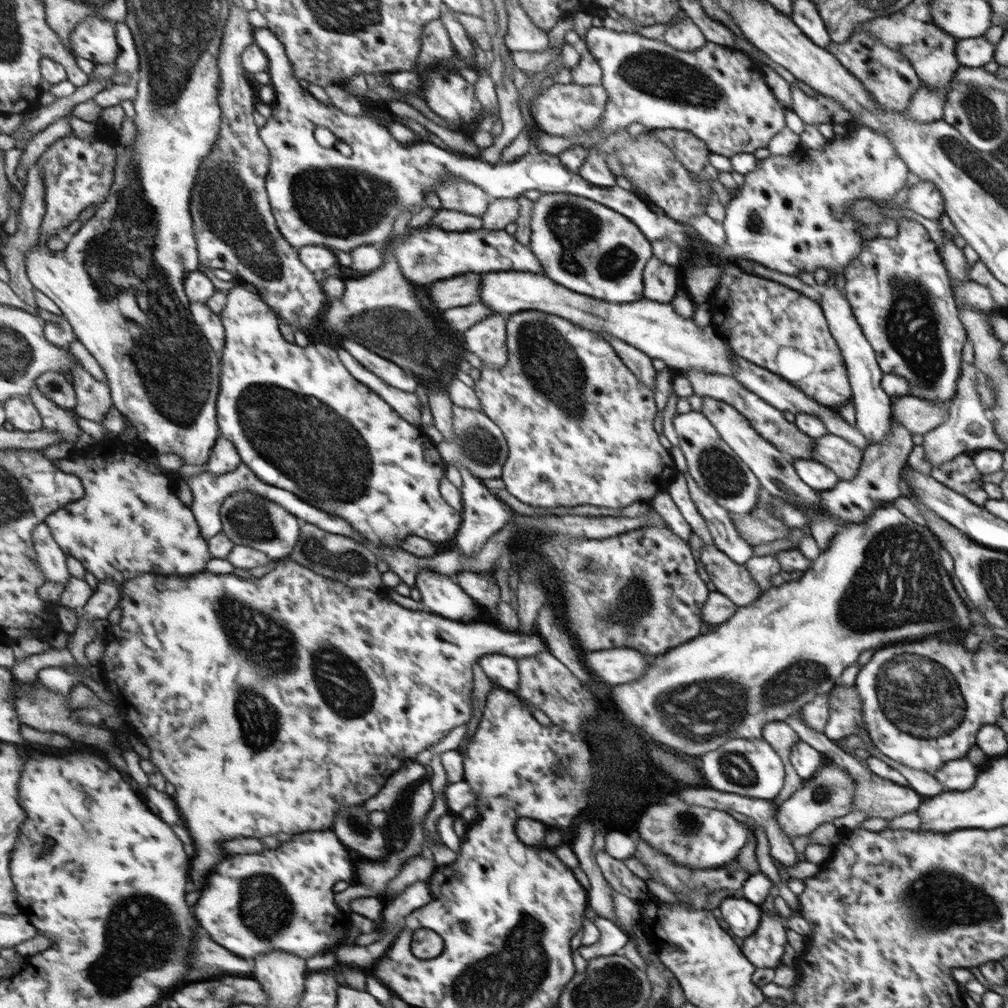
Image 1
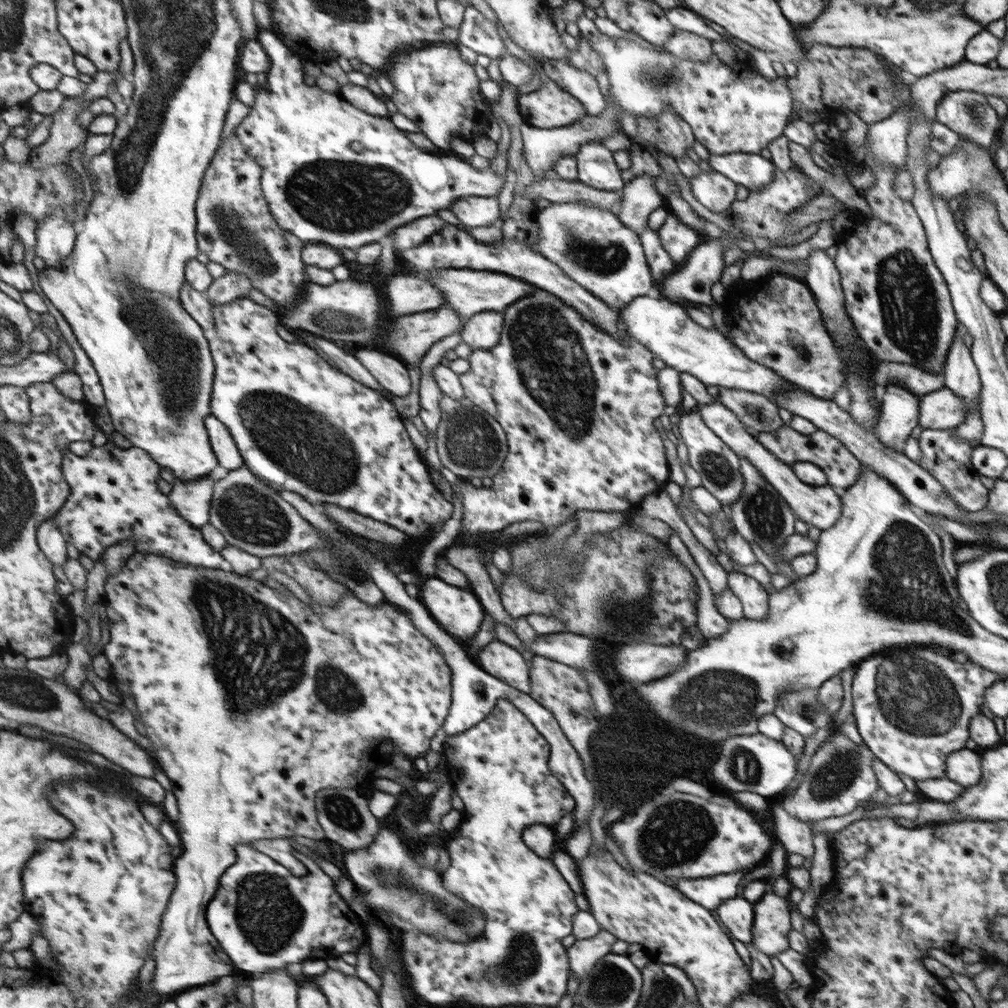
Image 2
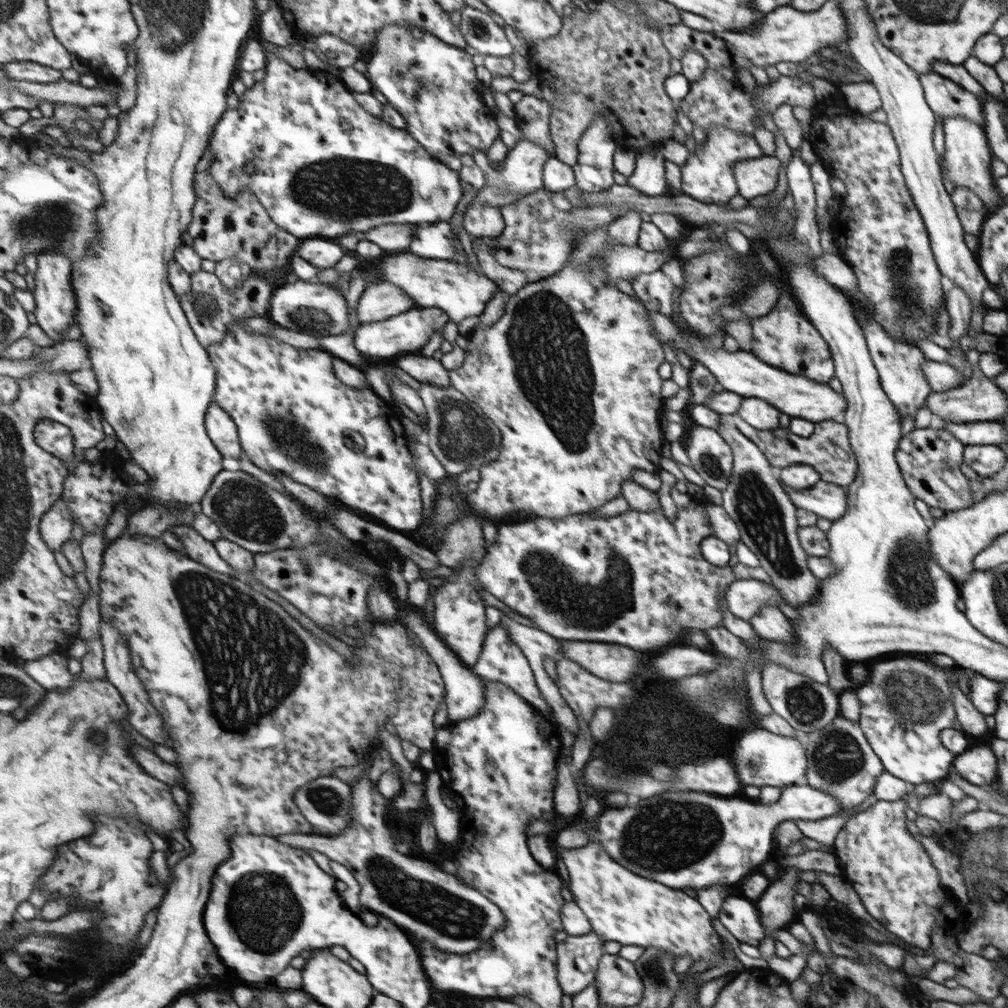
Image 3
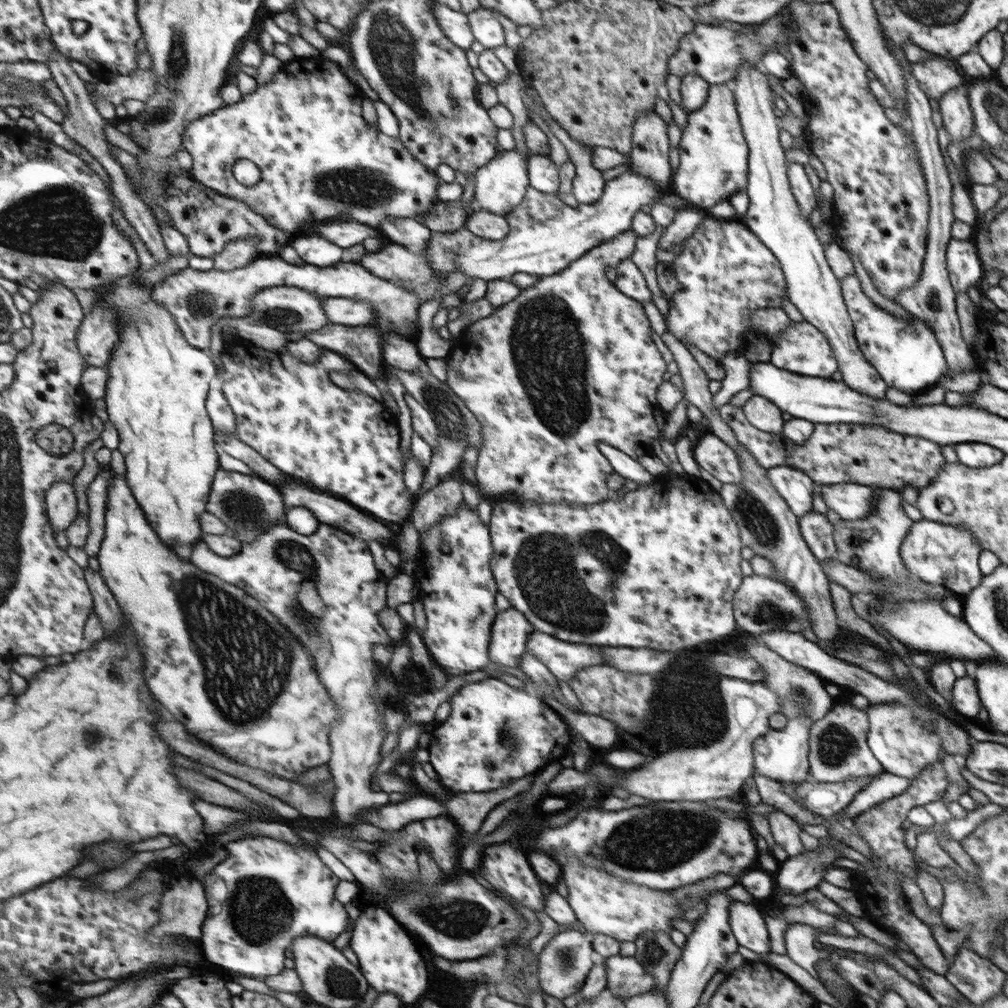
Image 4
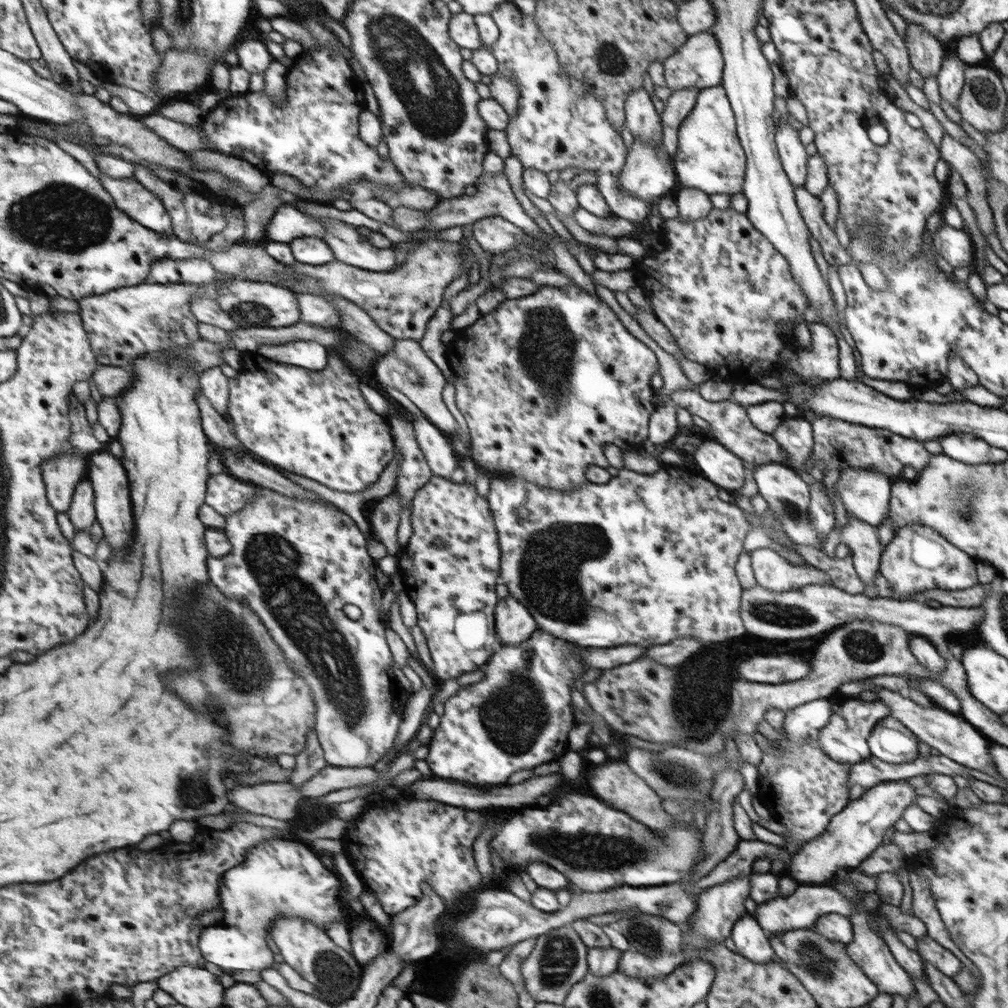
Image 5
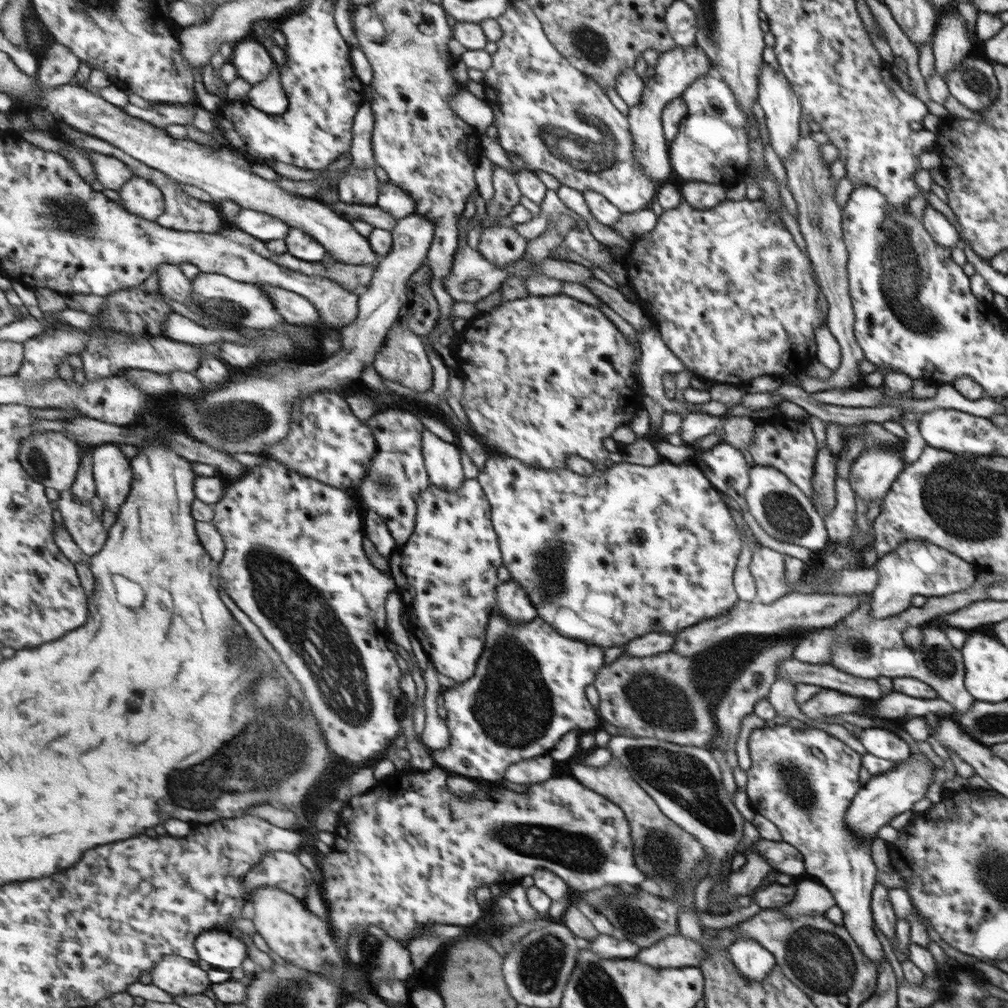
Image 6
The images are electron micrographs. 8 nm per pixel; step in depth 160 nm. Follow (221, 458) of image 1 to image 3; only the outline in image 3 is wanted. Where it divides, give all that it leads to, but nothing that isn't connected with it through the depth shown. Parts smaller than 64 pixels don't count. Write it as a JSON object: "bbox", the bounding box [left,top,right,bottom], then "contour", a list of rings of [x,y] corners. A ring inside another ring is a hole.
{"bbox":[206,399,245,460],"contour":[[[216,399],[209,407],[206,424],[209,436],[212,437],[213,442],[225,457],[238,460],[245,456],[245,450],[240,443],[237,423],[226,410],[216,403]]]}

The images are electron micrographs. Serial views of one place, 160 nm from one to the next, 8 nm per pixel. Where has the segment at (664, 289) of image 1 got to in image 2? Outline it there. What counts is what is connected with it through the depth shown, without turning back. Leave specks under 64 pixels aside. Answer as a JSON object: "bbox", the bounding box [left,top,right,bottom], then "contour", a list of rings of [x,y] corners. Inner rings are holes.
{"bbox":[639,229,674,284],"contour":[[[650,229],[645,230],[639,238],[640,244],[643,246],[644,256],[648,258],[648,264],[651,266],[653,283],[660,284],[668,274],[671,274],[674,262],[663,251],[656,232]]]}

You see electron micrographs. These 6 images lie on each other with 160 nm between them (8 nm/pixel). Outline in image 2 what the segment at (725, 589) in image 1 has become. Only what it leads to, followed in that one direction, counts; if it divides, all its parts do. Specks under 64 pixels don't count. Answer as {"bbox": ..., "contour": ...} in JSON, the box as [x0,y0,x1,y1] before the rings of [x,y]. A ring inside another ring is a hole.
{"bbox":[726,570,768,619],"contour":[[[733,570],[726,573],[726,589],[739,600],[746,619],[760,619],[767,614],[768,594],[755,579]]]}

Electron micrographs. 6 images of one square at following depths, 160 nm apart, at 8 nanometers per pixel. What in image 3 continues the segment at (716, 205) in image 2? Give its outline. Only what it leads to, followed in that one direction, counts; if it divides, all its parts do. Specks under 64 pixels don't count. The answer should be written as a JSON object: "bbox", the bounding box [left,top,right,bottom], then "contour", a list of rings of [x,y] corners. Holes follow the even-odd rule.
{"bbox":[680,124,764,204],"contour":[[[722,124],[710,126],[705,133],[707,136],[705,143],[701,147],[696,146],[695,153],[689,154],[680,167],[681,192],[705,204],[726,204],[732,196],[739,193],[733,175],[733,164],[740,160],[762,157],[764,153],[753,136],[740,134]]]}

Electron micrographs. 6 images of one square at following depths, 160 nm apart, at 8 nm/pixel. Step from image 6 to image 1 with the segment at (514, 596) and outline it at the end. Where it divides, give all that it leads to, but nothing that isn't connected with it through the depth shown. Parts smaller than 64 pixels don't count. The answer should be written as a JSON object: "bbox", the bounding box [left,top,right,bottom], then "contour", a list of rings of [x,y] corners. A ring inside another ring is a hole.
{"bbox":[478,653,519,692],"contour":[[[493,653],[482,656],[478,664],[493,687],[513,692],[519,686],[519,668],[515,657]]]}

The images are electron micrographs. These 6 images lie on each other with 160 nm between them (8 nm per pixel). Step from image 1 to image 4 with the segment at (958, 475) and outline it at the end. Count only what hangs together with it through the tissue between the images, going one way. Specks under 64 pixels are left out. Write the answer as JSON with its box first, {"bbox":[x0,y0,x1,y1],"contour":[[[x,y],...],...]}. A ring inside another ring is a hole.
{"bbox":[717,402,946,490],"contour":[[[728,402],[717,408],[719,416],[730,426],[734,432],[737,442],[743,445],[753,456],[754,459],[763,467],[790,466],[802,470],[812,482],[821,485],[852,482],[853,484],[885,486],[894,490],[903,490],[905,486],[913,486],[920,490],[936,477],[937,471],[946,463],[941,455],[941,445],[931,440],[919,437],[902,435],[877,424],[875,425],[856,425],[833,423],[815,424],[812,435],[803,444],[790,441],[785,435],[780,433],[769,433],[755,428],[742,413],[740,407],[731,406]]]}

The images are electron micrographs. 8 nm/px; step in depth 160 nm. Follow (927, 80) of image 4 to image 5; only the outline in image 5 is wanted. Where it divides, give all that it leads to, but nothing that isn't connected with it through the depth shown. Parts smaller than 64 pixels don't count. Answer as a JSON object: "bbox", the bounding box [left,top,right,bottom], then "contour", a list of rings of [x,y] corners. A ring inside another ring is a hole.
{"bbox":[904,20,944,78],"contour":[[[907,20],[905,23],[904,45],[910,67],[923,78],[936,76],[944,60],[941,44],[921,24],[913,24]]]}

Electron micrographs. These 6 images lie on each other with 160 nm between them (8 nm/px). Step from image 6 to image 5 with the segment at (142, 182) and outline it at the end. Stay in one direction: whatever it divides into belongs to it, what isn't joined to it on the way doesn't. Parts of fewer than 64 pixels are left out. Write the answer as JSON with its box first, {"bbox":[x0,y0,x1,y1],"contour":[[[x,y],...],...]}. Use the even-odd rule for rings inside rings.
{"bbox":[99,169,175,236],"contour":[[[99,169],[99,180],[115,204],[133,220],[165,236],[175,236],[173,221],[164,201],[135,177],[114,179]]]}

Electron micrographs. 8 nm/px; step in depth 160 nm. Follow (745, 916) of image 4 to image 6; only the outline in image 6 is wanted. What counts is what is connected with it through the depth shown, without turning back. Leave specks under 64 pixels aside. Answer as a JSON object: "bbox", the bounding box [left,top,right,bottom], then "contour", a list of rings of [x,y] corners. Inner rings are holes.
{"bbox":[727,935,775,982],"contour":[[[741,935],[727,948],[737,970],[747,980],[761,982],[765,975],[775,967],[774,956],[756,940]]]}

